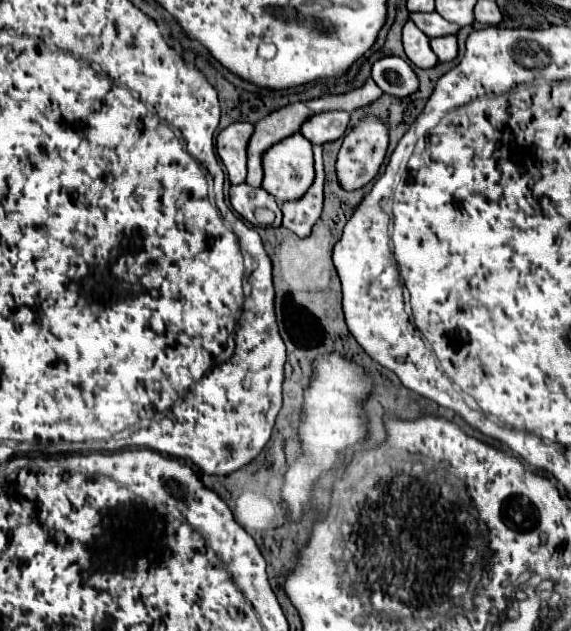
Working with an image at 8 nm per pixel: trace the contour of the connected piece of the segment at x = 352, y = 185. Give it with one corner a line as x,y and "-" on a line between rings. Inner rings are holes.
369,115
365,117
351,133
345,135
343,145
339,149
339,157
337,157
337,181
345,191
357,191
361,187
365,187
367,183
371,183
375,179
375,175
379,173
379,167
385,159
385,151
389,145
389,137
387,137
387,125
375,117

